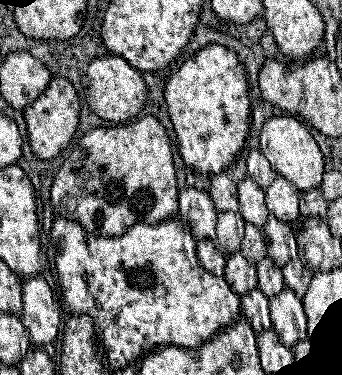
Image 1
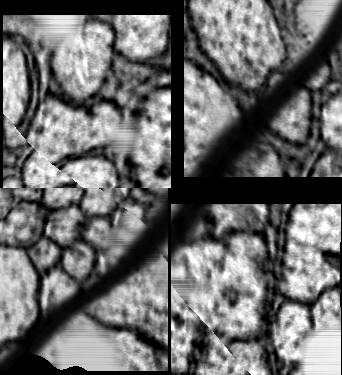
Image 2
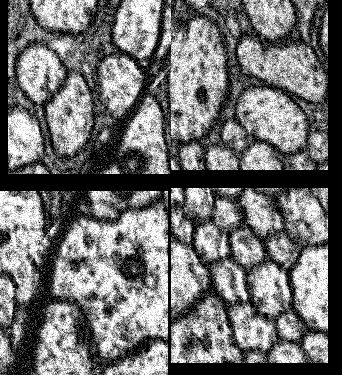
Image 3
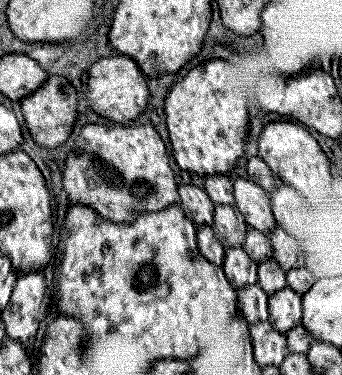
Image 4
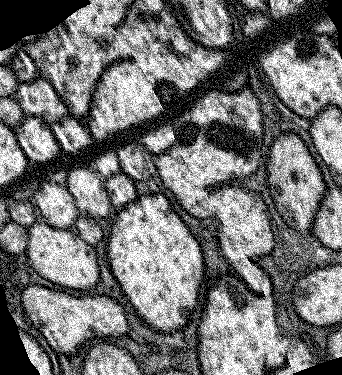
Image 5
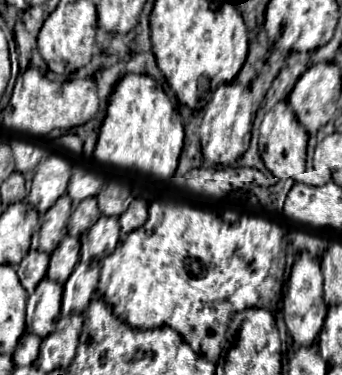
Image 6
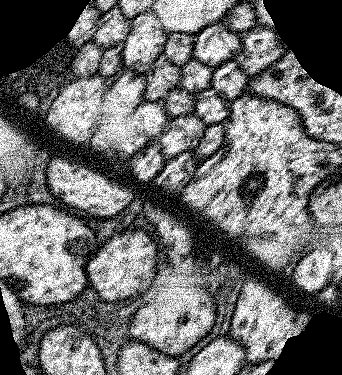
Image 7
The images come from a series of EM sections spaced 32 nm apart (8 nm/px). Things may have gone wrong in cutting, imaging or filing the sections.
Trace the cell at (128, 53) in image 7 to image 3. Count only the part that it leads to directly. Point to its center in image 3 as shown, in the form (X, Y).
(303, 214)

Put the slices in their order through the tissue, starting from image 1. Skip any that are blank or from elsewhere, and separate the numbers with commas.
1, 2, 3, 4, 5, 6, 7

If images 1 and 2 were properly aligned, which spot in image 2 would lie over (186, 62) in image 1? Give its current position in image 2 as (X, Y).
(212, 79)

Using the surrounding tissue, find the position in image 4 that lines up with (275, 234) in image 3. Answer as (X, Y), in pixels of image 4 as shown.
(297, 268)

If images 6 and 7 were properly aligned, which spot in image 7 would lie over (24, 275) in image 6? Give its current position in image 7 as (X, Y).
(178, 39)

